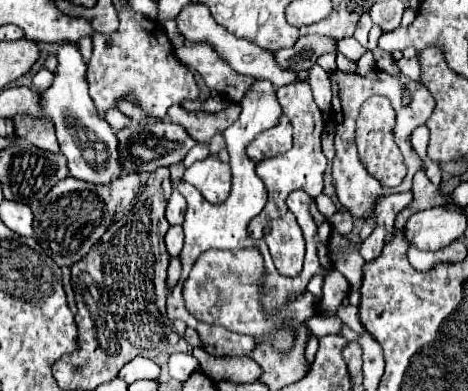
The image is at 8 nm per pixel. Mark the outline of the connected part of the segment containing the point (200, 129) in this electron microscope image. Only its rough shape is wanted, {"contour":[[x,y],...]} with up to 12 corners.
{"contour":[[231,105],[217,113],[171,107],[169,119],[195,141],[209,143],[239,117]]}

